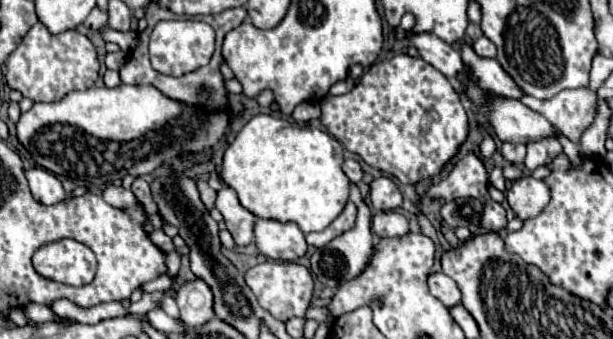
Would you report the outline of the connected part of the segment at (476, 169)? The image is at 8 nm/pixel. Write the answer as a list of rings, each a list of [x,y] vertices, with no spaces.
[[[468,153],[462,157],[448,177],[440,179],[438,183],[432,183],[426,189],[426,195],[430,201],[436,199],[458,199],[458,197],[472,197],[472,199],[484,199],[488,189],[488,171],[484,167],[484,161],[476,153]]]

